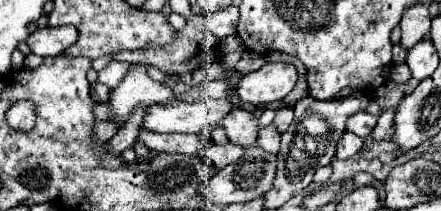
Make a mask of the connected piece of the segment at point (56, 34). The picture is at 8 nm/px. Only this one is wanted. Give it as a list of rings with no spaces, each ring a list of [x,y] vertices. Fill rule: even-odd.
[[[62,25],[62,27],[36,29],[34,33],[30,33],[26,43],[32,53],[40,57],[54,57],[72,47],[76,41],[78,41],[78,31],[70,25]]]

